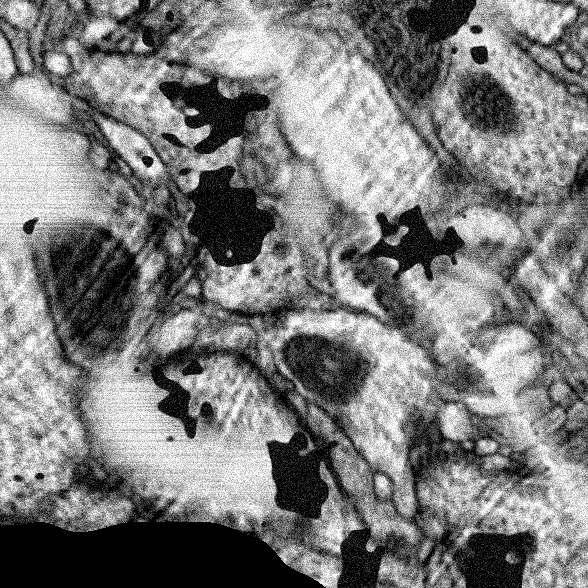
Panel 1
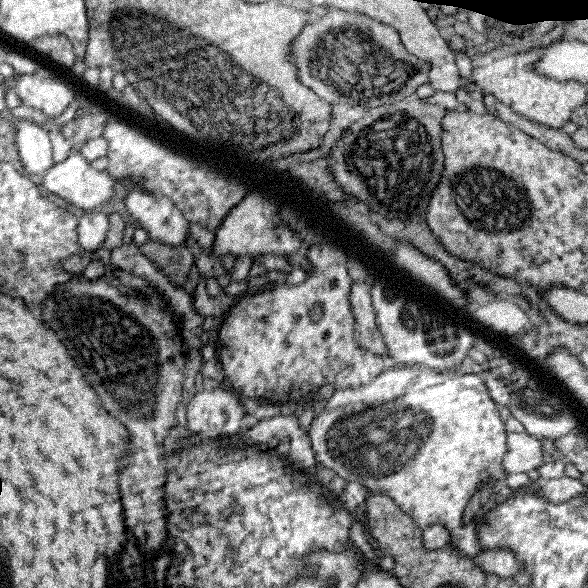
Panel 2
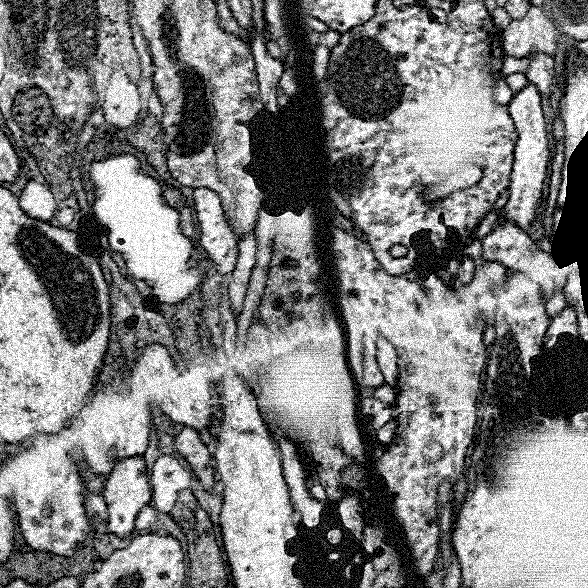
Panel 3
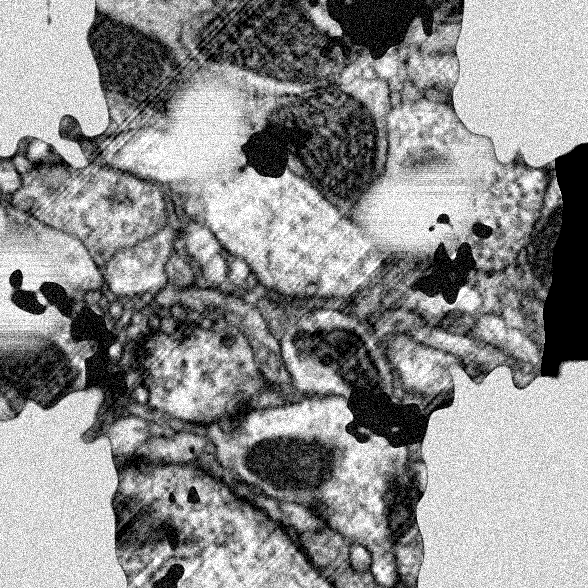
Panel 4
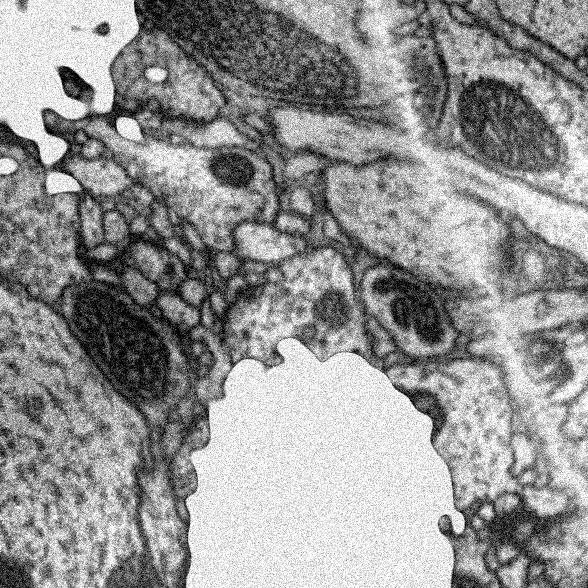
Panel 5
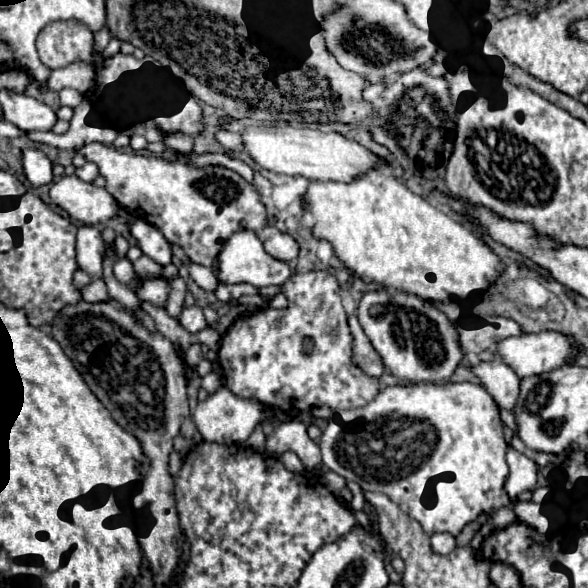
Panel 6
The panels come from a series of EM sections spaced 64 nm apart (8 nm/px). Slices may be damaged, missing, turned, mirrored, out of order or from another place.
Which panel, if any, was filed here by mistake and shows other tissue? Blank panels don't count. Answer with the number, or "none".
3

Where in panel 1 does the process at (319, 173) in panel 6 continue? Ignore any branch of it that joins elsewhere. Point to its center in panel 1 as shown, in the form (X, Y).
(244, 55)

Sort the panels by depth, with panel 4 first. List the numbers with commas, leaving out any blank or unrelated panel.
4, 1, 2, 6, 5

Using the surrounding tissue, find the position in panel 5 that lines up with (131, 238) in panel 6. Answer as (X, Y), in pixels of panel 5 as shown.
(137, 213)

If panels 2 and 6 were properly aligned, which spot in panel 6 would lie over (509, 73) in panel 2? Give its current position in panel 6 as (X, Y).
(527, 40)

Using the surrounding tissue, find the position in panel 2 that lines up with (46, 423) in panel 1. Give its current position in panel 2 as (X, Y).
(82, 493)

